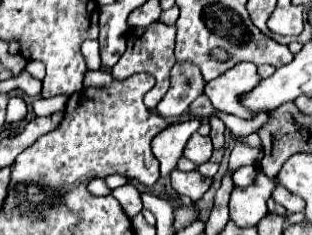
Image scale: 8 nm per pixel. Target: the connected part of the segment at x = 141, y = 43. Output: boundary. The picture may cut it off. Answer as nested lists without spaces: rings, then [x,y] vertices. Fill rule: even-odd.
[[[155,21],[149,25],[149,29],[131,29],[127,33],[127,51],[113,67],[113,79],[121,81],[121,79],[131,77],[133,73],[151,73],[157,79],[157,83],[147,93],[147,107],[155,109],[155,105],[163,99],[163,95],[169,89],[169,71],[175,65],[173,49],[175,49],[175,27],[169,27],[161,21]]]

